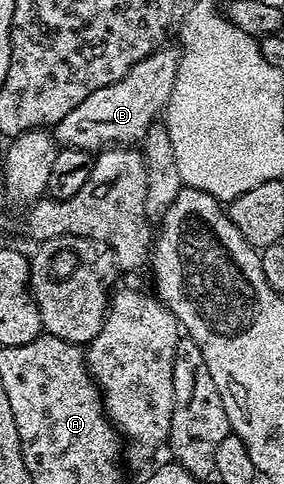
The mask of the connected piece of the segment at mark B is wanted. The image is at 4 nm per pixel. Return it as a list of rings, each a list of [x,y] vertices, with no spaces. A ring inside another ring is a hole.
[[[178,49],[154,50],[145,60],[133,64],[133,68],[121,80],[97,92],[85,96],[69,116],[53,127],[53,137],[60,147],[69,150],[99,152],[120,144],[135,144],[143,139],[148,127],[166,111],[167,101],[173,92],[179,63]]]

